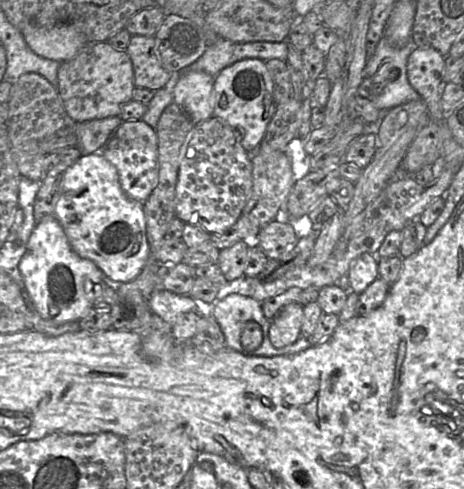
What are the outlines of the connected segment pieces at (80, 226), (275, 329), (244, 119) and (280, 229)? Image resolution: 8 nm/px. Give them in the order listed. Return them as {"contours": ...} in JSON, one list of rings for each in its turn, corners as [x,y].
{"contours":[[[[102,151],[82,155],[65,170],[62,193],[54,214],[62,225],[72,249],[82,258],[93,261],[111,281],[125,283],[140,274],[150,255],[144,204],[123,191],[116,167],[105,158]]],[[[290,303],[283,307],[271,322],[269,339],[275,348],[283,348],[301,337],[304,306]]],[[[257,58],[243,59],[215,76],[213,115],[241,132],[242,146],[248,153],[257,152],[274,113],[274,84],[266,61]]],[[[275,218],[259,232],[258,246],[272,260],[280,261],[295,247],[298,242],[293,227],[288,223],[282,223]]]]}

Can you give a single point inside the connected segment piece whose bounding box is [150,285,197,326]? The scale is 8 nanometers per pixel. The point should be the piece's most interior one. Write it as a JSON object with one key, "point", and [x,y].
{"point":[167,305]}

